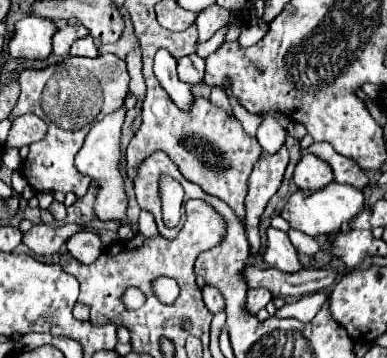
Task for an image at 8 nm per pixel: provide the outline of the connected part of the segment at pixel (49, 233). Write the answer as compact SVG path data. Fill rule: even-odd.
M38 224L38 226L32 226L24 234L24 244L38 256L52 256L52 254L60 252L60 248L66 244L66 240L72 234L76 234L78 230L80 230L78 224L66 224L60 228Z

